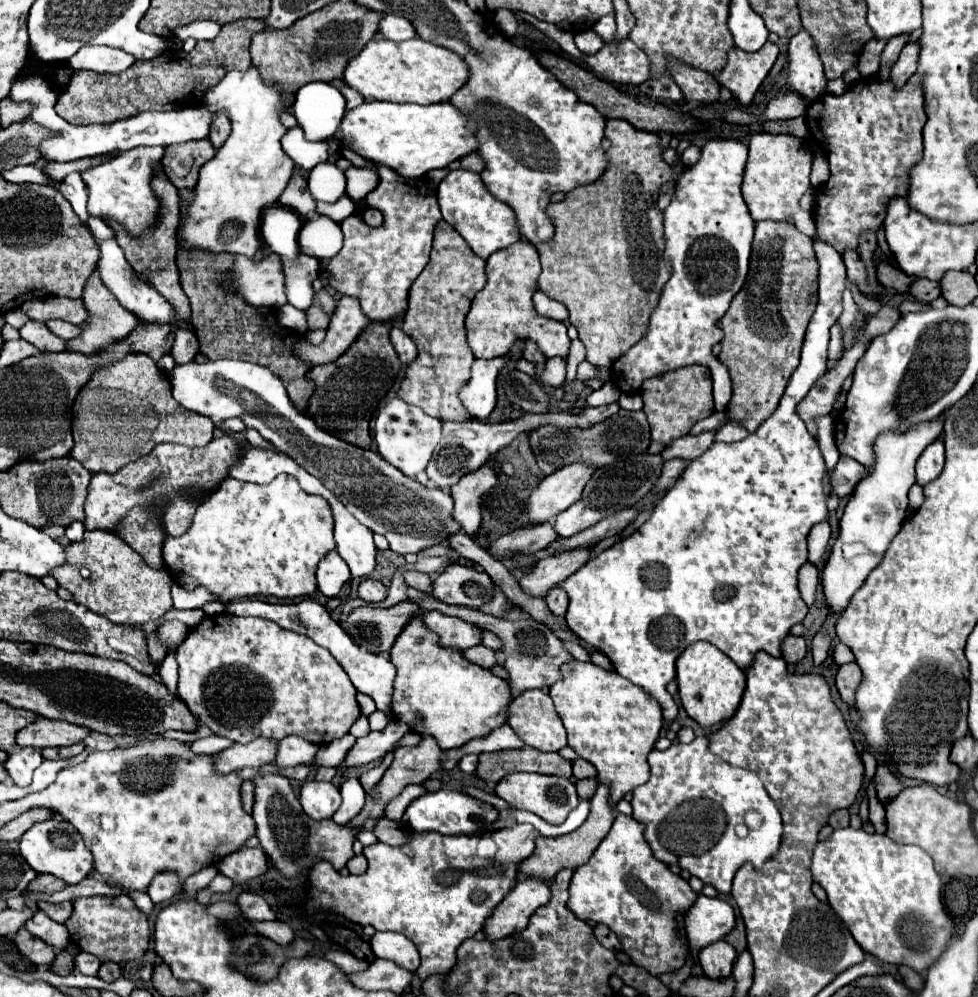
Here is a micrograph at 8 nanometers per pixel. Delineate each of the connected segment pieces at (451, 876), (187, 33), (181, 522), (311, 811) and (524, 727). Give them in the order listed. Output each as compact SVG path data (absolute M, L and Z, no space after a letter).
M514 824L512 828L496 830L482 836L440 836L436 832L414 834L406 846L392 848L388 844L376 842L372 848L364 848L368 858L368 870L360 876L342 876L334 870L330 862L320 862L310 870L308 894L304 901L308 914L329 911L344 916L346 920L372 926L378 932L400 932L410 938L422 958L418 968L420 980L432 974L448 974L456 964L456 948L482 930L486 918L502 902L518 878L518 864L534 852L534 840L538 830L530 824Z
M204 20L204 22L192 22L188 26L180 26L172 32L174 38L180 38L180 40L186 40L186 38L196 38L196 40L214 40L220 32L220 24L218 22L210 22L210 20Z
M226 434L216 436L210 440L210 444L202 448L186 448L180 444L158 444L148 456L138 458L136 462L130 462L116 474L98 472L90 480L90 492L86 498L86 518L84 526L86 530L114 530L116 524L136 506L136 504L152 504L158 498L164 498L164 526L168 534L184 534L190 524L192 516L198 508L196 500L186 498L182 494L182 488L198 486L198 492L194 492L194 498L202 494L212 484L220 484L228 476L228 466L232 466L238 460L240 446Z
M306 782L300 790L300 804L314 820L332 818L340 808L340 792L332 782Z
M526 690L510 704L508 724L532 748L558 752L566 746L566 730L544 690Z

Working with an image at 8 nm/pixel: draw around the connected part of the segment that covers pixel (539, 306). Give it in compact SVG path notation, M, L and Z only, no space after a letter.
M536 292L534 294L534 306L540 314L544 314L546 318L554 318L554 320L560 320L564 322L568 318L568 310L562 302L558 300L552 300L550 296L546 296L544 292Z

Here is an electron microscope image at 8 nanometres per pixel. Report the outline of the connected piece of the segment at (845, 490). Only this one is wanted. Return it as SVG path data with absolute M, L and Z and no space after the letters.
M840 456L836 468L830 474L830 484L832 484L832 494L836 498L844 498L850 496L852 490L856 488L856 484L860 482L860 478L864 478L866 468L860 466L856 460L852 458L844 458Z

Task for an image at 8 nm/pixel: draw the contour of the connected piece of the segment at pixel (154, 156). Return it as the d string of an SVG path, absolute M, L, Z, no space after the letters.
M164 146L134 148L134 150L128 150L128 152L122 152L116 158L100 156L100 158L84 158L84 160L76 160L76 162L46 162L42 172L48 178L52 178L54 182L60 184L70 172L84 170L84 172L80 172L80 176L90 190L90 198L88 198L88 206L86 206L88 214L102 218L102 220L110 218L110 220L122 222L132 236L140 236L140 234L144 234L144 230L154 226L156 220L158 220L156 216L158 216L160 204L158 204L158 198L152 192L150 180L154 176L154 164L160 162L162 156L164 156Z

